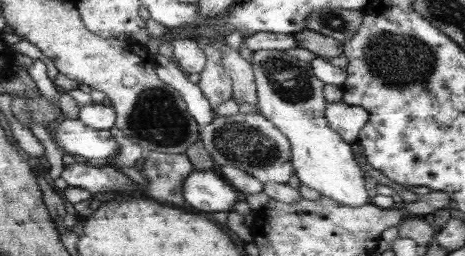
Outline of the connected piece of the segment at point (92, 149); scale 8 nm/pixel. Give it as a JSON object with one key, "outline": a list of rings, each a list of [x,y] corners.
{"outline":[[[61,118],[61,124],[54,123],[53,128],[53,141],[72,156],[109,159],[119,151],[119,142],[115,141],[109,130],[93,129],[79,119]]]}

